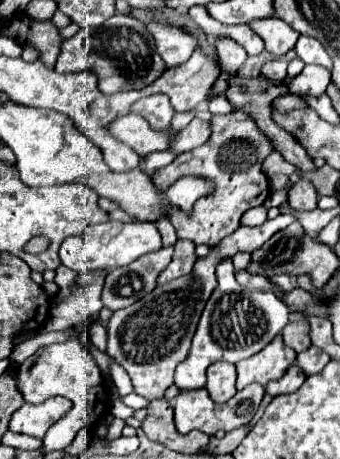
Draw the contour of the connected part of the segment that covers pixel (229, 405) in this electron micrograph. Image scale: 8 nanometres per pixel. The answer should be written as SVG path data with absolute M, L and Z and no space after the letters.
M260 384L246 386L234 398L230 398L226 404L214 404L204 388L200 388L200 390L182 390L172 400L176 428L178 428L180 434L188 434L190 430L200 430L200 432L204 432L208 436L214 436L218 430L230 432L234 428L240 428L240 426L248 424L254 418L256 410L258 410L258 406L262 402L262 396L264 396L264 386L260 386Z

